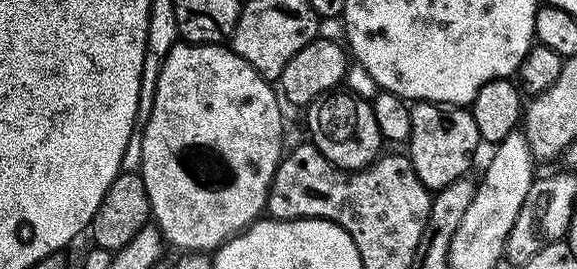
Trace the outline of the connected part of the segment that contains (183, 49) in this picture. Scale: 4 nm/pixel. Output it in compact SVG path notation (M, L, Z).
M177 43L172 46L171 51L164 56L164 61L158 67L160 73L156 77L156 90L152 93L152 110L148 113L148 122L144 125L144 133L140 138L140 168L138 170L142 183L146 187L146 195L150 199L152 208L151 216L154 224L160 230L160 236L164 238L169 246L172 245L176 251L186 253L199 253L201 251L215 251L224 242L229 241L236 234L244 232L253 221L261 216L260 213L270 201L270 190L272 179L276 175L276 169L280 166L284 149L284 117L280 114L281 98L277 90L270 86L269 78L263 77L246 59L239 57L230 47L219 45L190 45Z

